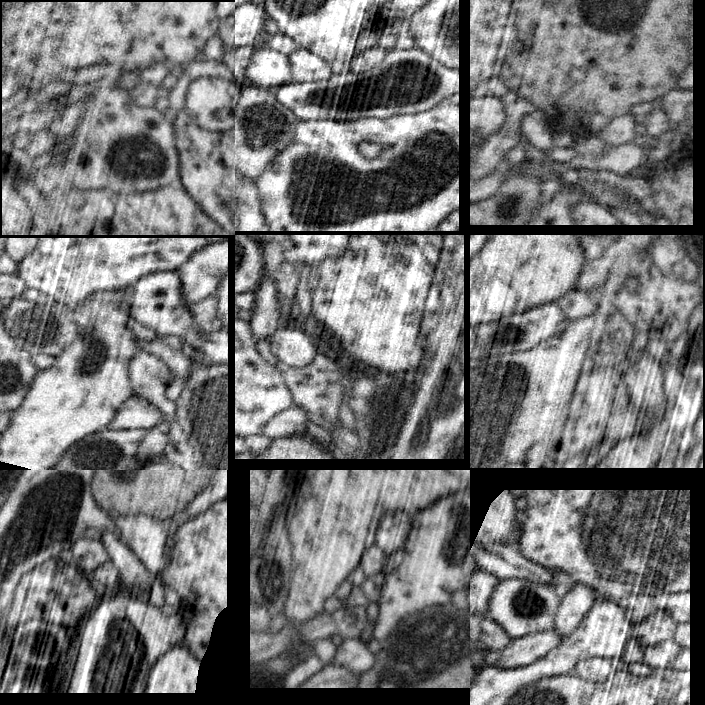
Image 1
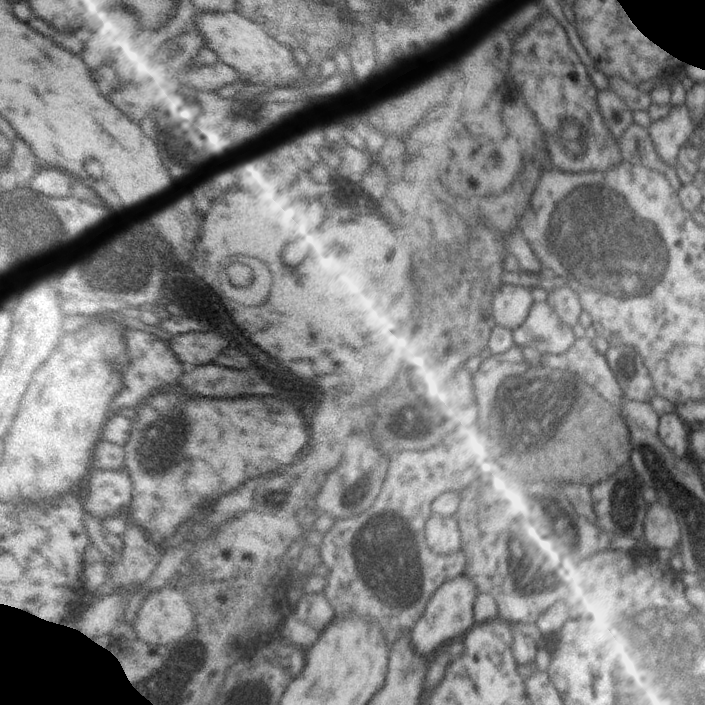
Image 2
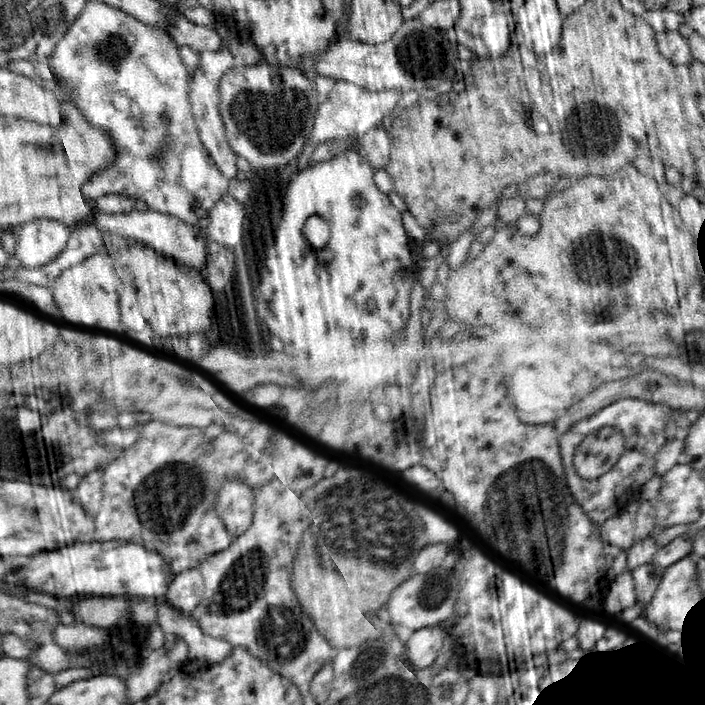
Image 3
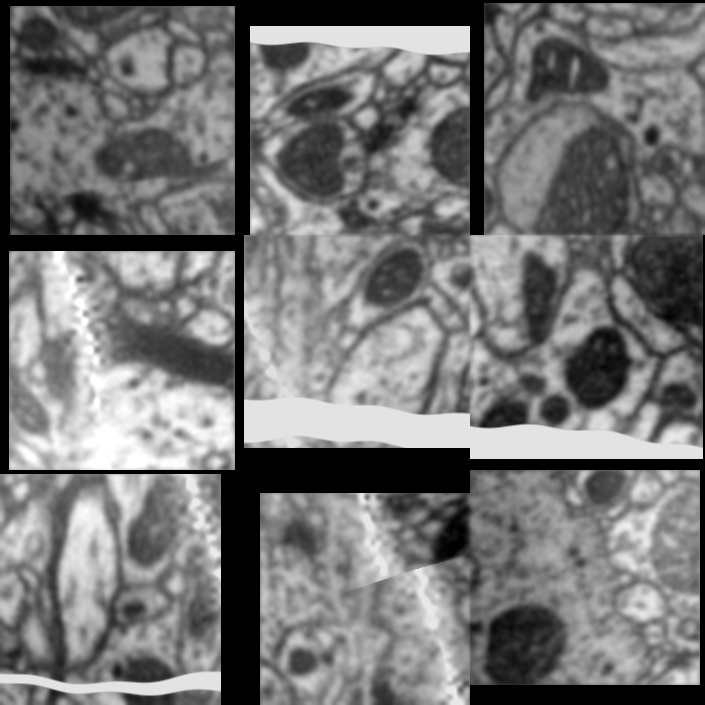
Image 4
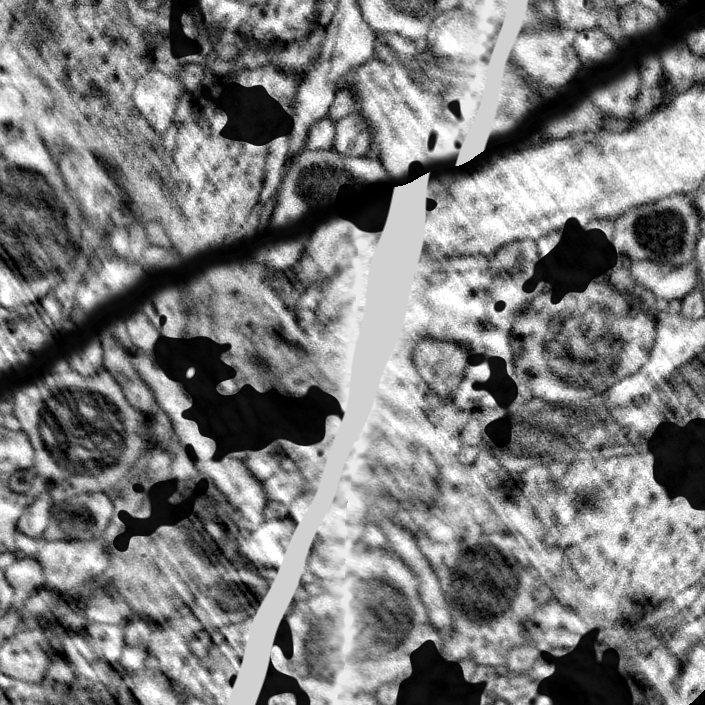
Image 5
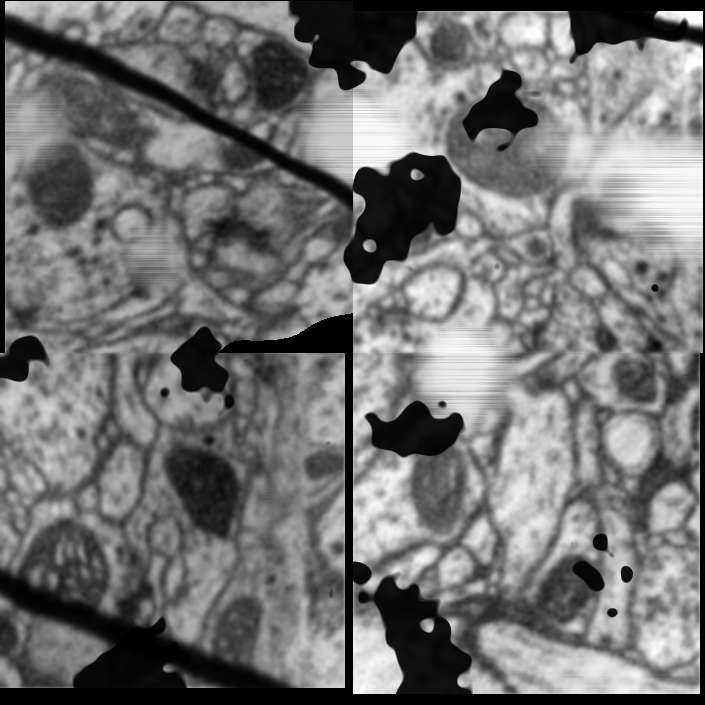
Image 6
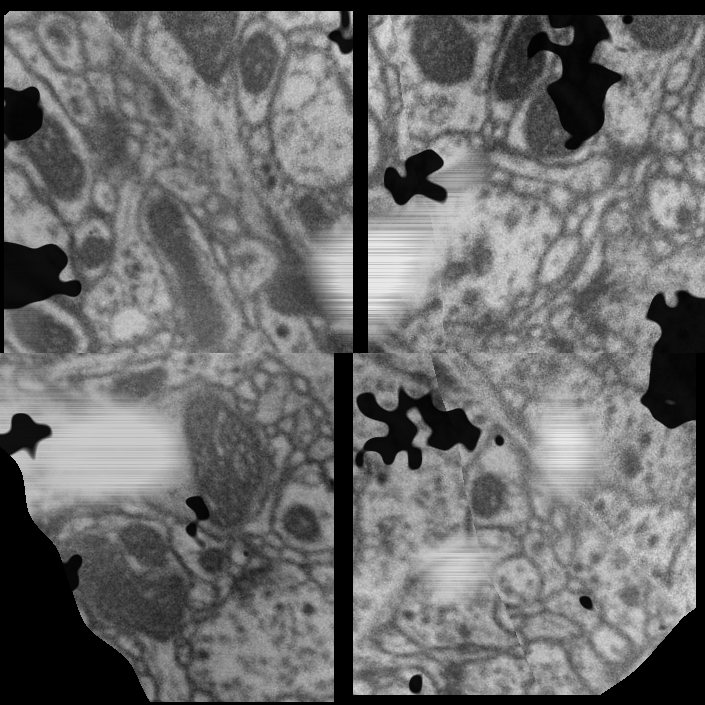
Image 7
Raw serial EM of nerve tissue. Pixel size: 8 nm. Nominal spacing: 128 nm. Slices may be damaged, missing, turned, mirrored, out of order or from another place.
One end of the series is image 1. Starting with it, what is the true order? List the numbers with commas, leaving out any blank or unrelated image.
1, 7, 4, 3, 2, 6, 5

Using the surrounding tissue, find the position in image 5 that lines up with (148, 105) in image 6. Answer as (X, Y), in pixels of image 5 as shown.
(610, 389)

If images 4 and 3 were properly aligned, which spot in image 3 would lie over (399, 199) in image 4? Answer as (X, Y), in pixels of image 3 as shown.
(314, 28)

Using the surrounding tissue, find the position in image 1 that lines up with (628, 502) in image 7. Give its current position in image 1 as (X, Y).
(93, 27)

